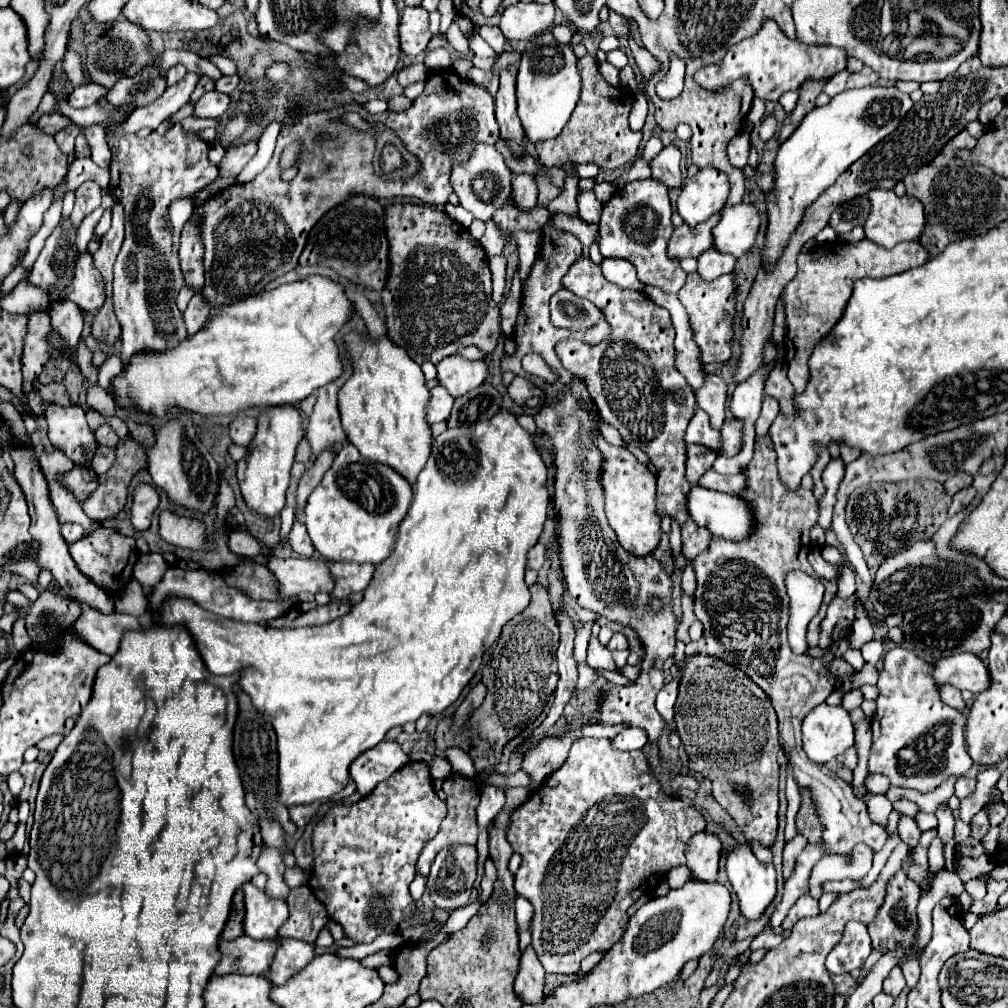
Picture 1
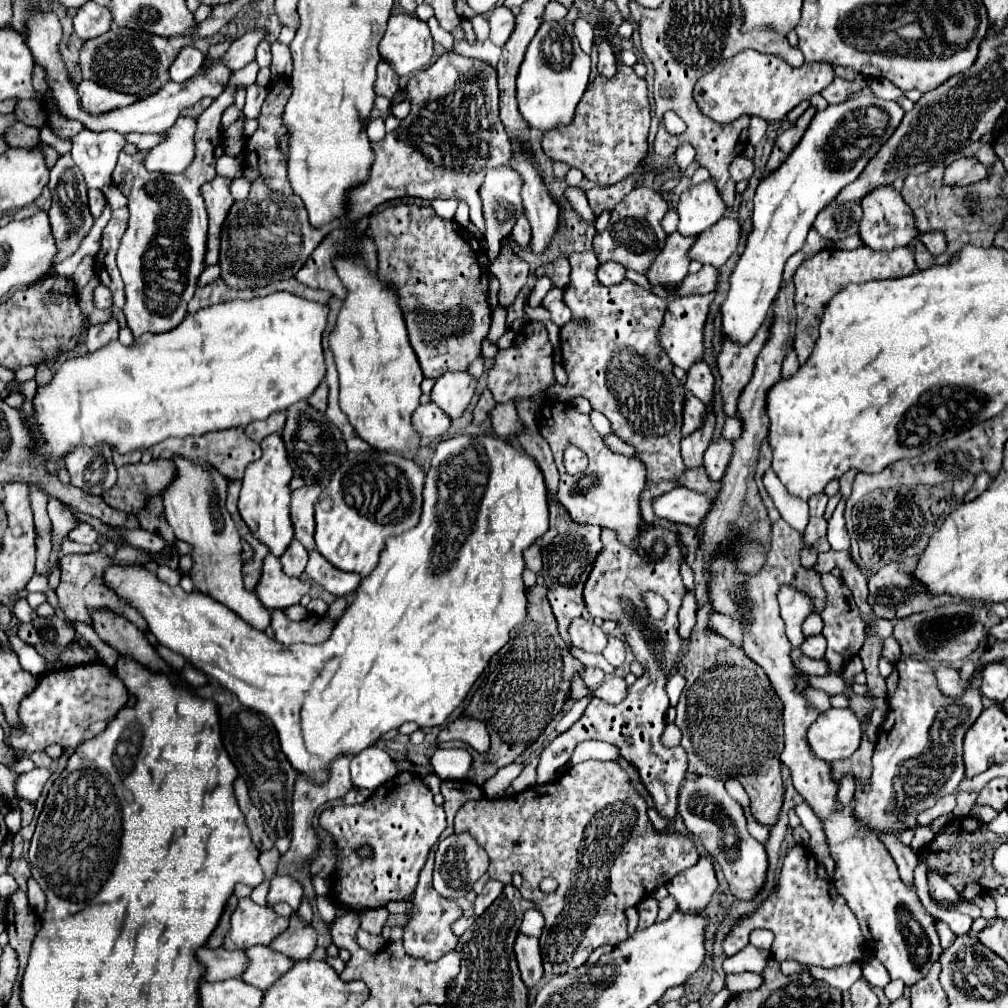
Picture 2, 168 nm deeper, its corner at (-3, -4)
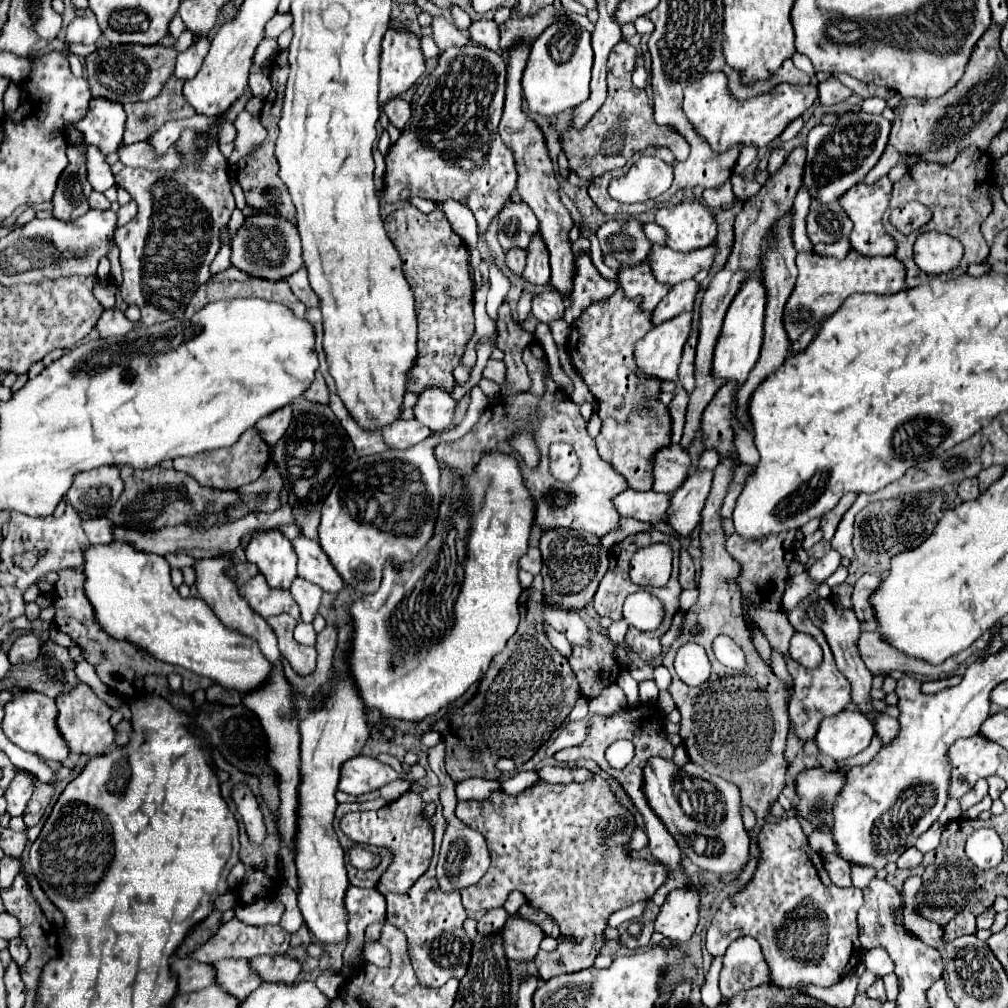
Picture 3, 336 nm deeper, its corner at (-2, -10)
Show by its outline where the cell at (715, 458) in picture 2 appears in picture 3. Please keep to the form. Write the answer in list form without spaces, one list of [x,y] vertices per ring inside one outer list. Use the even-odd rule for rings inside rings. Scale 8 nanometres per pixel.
[[[692,472],[686,478],[686,482],[676,490],[666,522],[678,536],[690,536],[694,528],[700,524],[700,514],[710,494],[710,488],[712,472]]]

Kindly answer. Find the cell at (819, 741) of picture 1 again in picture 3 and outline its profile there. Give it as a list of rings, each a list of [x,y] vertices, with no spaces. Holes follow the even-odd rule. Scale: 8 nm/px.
[[[846,708],[840,714],[822,720],[816,734],[818,748],[834,760],[846,760],[860,754],[874,736],[872,722],[856,708]]]

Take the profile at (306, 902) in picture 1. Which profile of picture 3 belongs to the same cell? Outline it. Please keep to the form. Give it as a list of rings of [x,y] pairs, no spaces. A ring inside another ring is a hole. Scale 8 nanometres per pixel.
[[[258,956],[258,958],[250,960],[250,966],[262,982],[292,984],[300,974],[300,964],[286,956]]]

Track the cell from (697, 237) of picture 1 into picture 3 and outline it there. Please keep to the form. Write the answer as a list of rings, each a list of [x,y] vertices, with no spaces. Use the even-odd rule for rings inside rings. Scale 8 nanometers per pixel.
[[[638,264],[634,268],[622,268],[618,272],[618,284],[624,290],[626,298],[642,298],[640,310],[652,312],[656,304],[670,292],[670,286],[656,282],[654,274],[646,264]]]

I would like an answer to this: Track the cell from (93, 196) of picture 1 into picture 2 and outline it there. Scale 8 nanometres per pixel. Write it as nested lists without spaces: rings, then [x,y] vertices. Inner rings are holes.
[[[89,190],[89,210],[93,218],[99,218],[105,210],[105,196],[101,194],[101,190]]]

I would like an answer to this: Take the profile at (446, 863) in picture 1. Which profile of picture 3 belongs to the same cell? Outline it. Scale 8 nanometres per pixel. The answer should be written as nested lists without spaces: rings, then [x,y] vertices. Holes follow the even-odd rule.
[[[450,776],[440,778],[440,798],[442,798],[442,808],[444,808],[444,818],[446,818],[446,832],[444,832],[444,840],[442,840],[442,850],[440,850],[440,860],[436,866],[438,872],[438,882],[442,886],[442,890],[452,892],[452,890],[462,890],[466,886],[476,884],[488,870],[490,866],[490,852],[486,848],[486,840],[480,832],[472,830],[470,826],[462,824],[456,816],[454,816],[454,808],[458,804],[456,796],[454,796],[454,782],[450,782]]]

